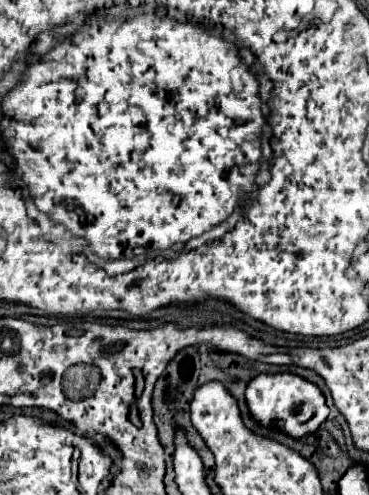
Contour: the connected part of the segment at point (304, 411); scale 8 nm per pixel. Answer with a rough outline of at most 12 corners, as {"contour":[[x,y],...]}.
{"contour":[[262,372],[246,402],[294,438],[328,418],[322,390],[292,372]]}

